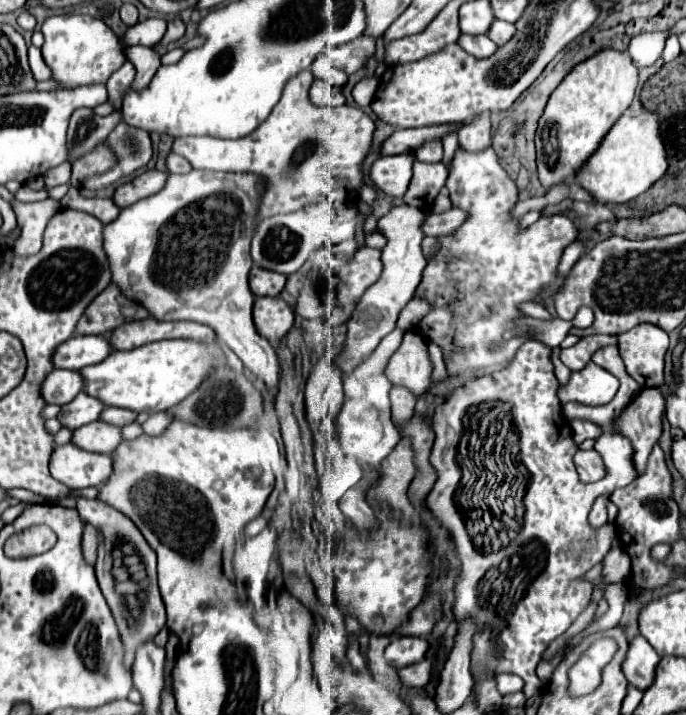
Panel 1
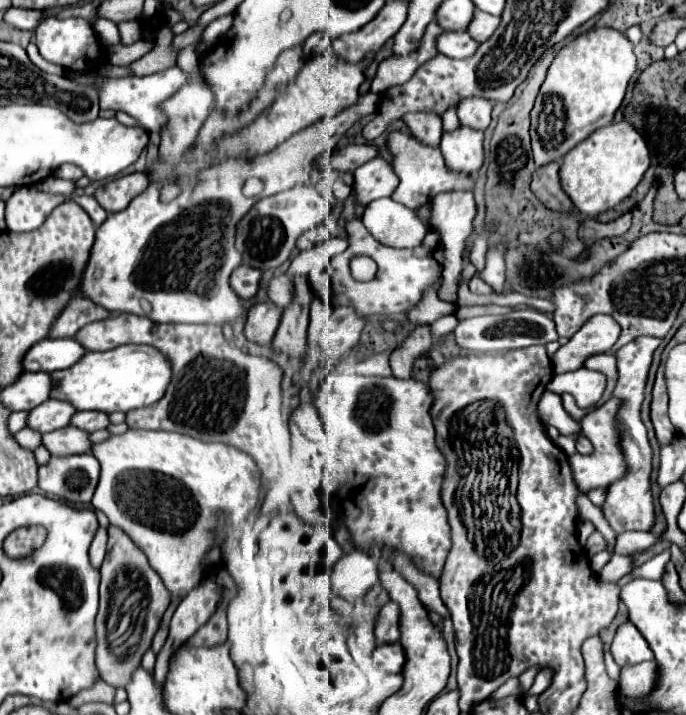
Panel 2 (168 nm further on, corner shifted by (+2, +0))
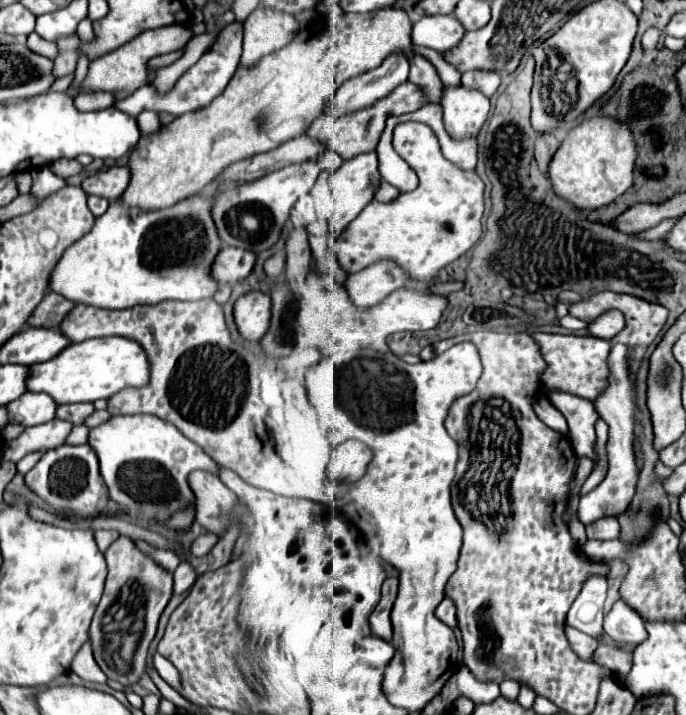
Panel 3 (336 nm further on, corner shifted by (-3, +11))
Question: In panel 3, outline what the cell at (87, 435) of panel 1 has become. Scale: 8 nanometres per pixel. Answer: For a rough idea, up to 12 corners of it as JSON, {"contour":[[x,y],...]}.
{"contour":[[67,420],[25,428],[3,444],[1,458],[19,462],[29,452],[63,446]]}

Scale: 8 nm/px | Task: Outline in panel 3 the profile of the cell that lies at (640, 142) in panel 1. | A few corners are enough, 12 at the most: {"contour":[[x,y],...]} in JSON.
{"contour":[[589,118],[549,164],[555,194],[583,210],[633,186],[629,124]]}

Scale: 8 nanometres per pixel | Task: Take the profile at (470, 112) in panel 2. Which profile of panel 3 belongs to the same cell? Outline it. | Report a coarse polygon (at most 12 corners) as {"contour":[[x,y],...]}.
{"contour":[[465,72],[465,88],[491,98],[499,88],[497,72]]}

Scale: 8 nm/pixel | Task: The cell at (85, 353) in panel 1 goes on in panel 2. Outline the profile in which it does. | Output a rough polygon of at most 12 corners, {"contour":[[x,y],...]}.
{"contour":[[44,339],[22,359],[24,371],[72,367],[86,349],[76,339]]}

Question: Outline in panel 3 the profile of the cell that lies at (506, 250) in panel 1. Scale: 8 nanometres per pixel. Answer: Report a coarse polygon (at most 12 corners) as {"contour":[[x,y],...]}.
{"contour":[[465,86],[443,88],[445,130],[477,138],[489,100]]}

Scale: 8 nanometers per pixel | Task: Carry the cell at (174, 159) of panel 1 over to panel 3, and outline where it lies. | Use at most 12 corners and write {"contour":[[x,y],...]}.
{"contour":[[243,24],[219,40],[175,86],[137,88],[115,108],[181,116],[207,108],[233,78]]}

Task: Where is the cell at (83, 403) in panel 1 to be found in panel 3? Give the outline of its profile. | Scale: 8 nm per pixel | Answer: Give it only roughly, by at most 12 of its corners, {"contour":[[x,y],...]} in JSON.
{"contour":[[27,392],[7,404],[9,422],[37,426],[55,418],[49,394]]}

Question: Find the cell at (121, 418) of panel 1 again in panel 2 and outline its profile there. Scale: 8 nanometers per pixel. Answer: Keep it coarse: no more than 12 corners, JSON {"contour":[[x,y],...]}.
{"contour":[[76,411],[70,425],[92,433],[110,421],[102,411]]}

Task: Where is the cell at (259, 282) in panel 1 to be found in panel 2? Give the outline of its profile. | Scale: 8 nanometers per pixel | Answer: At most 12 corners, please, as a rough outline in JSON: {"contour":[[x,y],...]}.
{"contour":[[240,265],[230,275],[230,285],[240,299],[258,291],[260,271]]}

